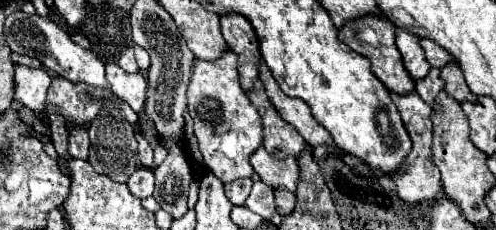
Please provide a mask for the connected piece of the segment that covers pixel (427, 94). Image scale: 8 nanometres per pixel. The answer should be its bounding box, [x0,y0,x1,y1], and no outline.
[416,67,444,111]

